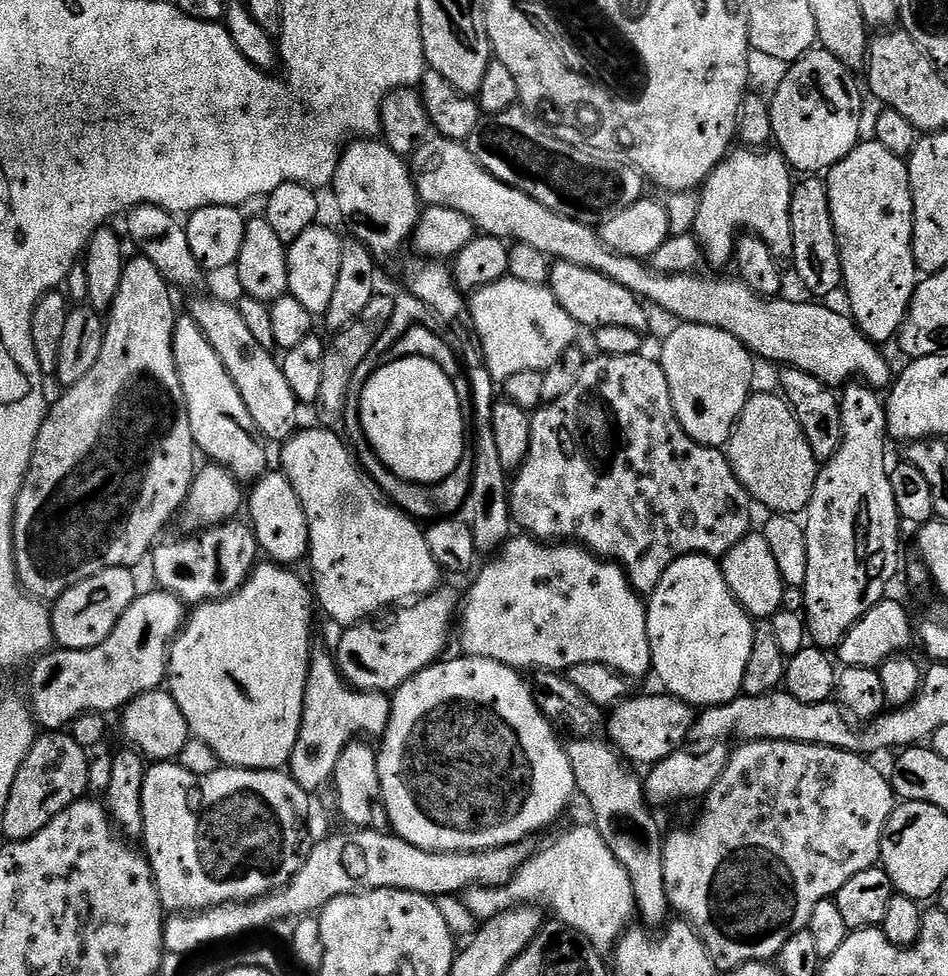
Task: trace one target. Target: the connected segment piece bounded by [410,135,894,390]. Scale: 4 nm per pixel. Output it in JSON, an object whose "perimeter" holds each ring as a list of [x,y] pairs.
{"perimeter":[[[433,135],[425,138],[410,157],[412,181],[416,183],[416,193],[420,195],[425,205],[434,208],[449,208],[458,210],[470,218],[477,229],[485,236],[496,236],[499,240],[512,244],[525,244],[542,254],[546,254],[553,261],[565,260],[574,262],[576,266],[586,266],[614,282],[618,286],[626,286],[637,298],[643,298],[649,305],[657,304],[664,312],[677,316],[677,321],[685,324],[701,324],[702,326],[714,326],[718,330],[726,330],[726,334],[734,334],[738,342],[742,342],[752,353],[753,357],[764,360],[773,360],[779,366],[797,368],[806,374],[814,374],[823,384],[829,386],[844,386],[853,378],[859,377],[863,383],[877,389],[884,390],[891,385],[894,379],[894,368],[888,365],[888,360],[883,356],[881,349],[865,338],[860,332],[859,326],[851,315],[835,312],[827,308],[827,303],[812,302],[816,304],[799,304],[796,300],[784,300],[785,298],[765,298],[754,294],[750,286],[743,284],[738,278],[732,280],[703,280],[700,274],[685,274],[682,276],[663,276],[661,272],[655,272],[642,260],[635,260],[629,256],[620,256],[611,252],[600,240],[599,231],[593,225],[583,224],[574,218],[566,218],[546,206],[542,202],[534,202],[530,194],[526,194],[517,188],[511,188],[506,182],[494,178],[481,164],[470,154],[467,143],[459,140],[446,140],[442,136]]]}

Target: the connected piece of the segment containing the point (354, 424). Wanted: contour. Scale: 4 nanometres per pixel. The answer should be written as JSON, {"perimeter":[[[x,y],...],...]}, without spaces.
{"perimeter":[[[365,362],[362,366],[358,366],[358,370],[354,370],[354,378],[350,382],[350,390],[344,399],[346,430],[342,433],[342,436],[349,449],[354,453],[361,469],[367,473],[373,485],[375,485],[377,489],[382,490],[383,495],[387,497],[395,507],[411,514],[413,517],[421,518],[420,516],[432,516],[428,518],[444,518],[447,517],[449,513],[459,513],[462,508],[462,488],[459,488],[456,482],[445,482],[439,486],[421,486],[419,484],[407,484],[405,481],[397,480],[395,474],[388,471],[387,466],[380,461],[375,450],[368,445],[368,439],[360,425],[360,392],[364,388],[365,382],[371,378],[373,371],[374,368],[371,363]]]}

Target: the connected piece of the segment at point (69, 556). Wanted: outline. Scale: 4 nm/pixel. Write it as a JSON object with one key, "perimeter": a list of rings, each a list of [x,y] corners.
{"perimeter":[[[136,254],[132,260],[125,263],[122,270],[122,282],[118,282],[118,294],[114,294],[112,307],[106,313],[104,325],[104,341],[102,342],[102,354],[98,354],[98,362],[94,362],[94,370],[82,378],[82,382],[71,385],[68,392],[60,401],[53,403],[44,417],[42,426],[38,430],[38,438],[34,442],[32,461],[28,467],[28,473],[24,479],[24,485],[20,487],[20,493],[16,499],[16,513],[12,519],[12,545],[16,555],[16,574],[20,577],[20,587],[29,596],[36,597],[41,602],[54,602],[66,590],[73,588],[78,582],[90,578],[107,568],[131,568],[137,567],[140,559],[151,553],[154,545],[165,535],[164,527],[173,523],[174,517],[184,507],[184,499],[188,497],[188,491],[192,485],[192,478],[198,467],[198,449],[194,442],[194,434],[190,430],[190,418],[188,407],[182,394],[182,382],[178,374],[178,366],[174,362],[174,326],[178,319],[178,311],[172,305],[173,289],[169,282],[158,272],[147,257]]]}

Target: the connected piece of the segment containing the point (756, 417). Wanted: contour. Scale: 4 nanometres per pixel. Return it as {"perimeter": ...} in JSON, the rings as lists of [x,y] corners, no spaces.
{"perimeter":[[[758,392],[749,395],[742,414],[736,419],[732,437],[726,445],[726,455],[738,482],[755,503],[757,500],[765,504],[772,514],[796,516],[808,507],[818,461],[810,450],[810,442],[805,438],[800,423],[796,421],[795,412],[783,395]]]}

